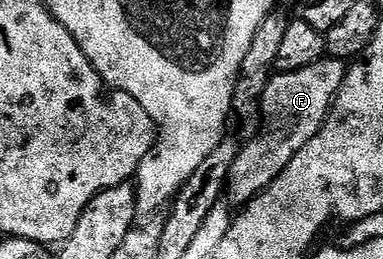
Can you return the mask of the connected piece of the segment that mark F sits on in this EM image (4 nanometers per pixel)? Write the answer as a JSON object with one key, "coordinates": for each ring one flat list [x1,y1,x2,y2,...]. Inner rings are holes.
{"coordinates":[[322,58,303,70,283,72,270,79,259,105,259,120,265,125,261,133,259,128,256,135,242,147,241,153,235,158,235,166,231,166,227,196,234,205,244,206,255,199,285,169,287,162,291,162,291,158,303,150,305,143,325,123,333,99,345,80,346,71,346,61]]}

